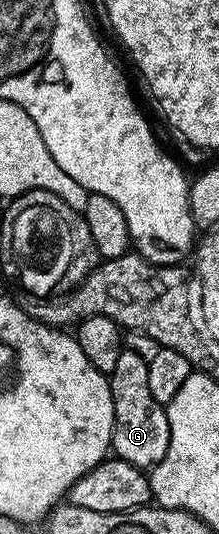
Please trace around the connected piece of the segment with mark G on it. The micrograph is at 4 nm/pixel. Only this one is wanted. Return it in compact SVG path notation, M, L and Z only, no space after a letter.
M123 349L119 362L108 375L111 401L113 402L113 442L114 456L142 469L152 469L167 453L171 441L169 418L165 412L166 404L155 401L151 393L151 381L147 377L149 361L139 357L139 353Z

